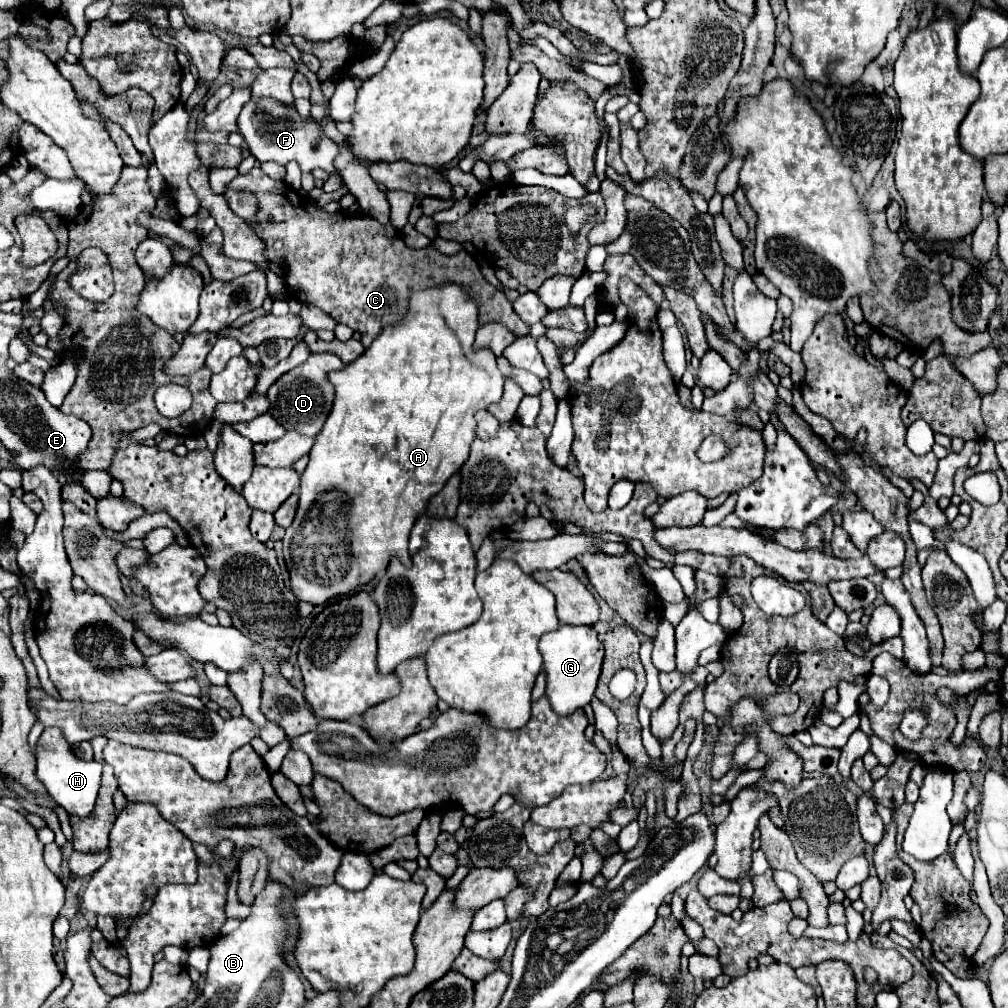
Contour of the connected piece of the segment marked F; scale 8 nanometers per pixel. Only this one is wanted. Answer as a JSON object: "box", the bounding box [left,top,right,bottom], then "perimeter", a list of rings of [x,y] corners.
{"box":[238,97,340,179],"perimeter":[[[262,97],[260,101],[250,99],[238,117],[238,131],[244,137],[244,143],[248,145],[250,153],[260,161],[274,161],[278,165],[286,165],[288,161],[296,161],[304,173],[310,173],[314,169],[324,169],[330,175],[336,175],[338,179],[340,173],[334,167],[334,159],[340,153],[340,147],[324,135],[322,123],[314,121],[308,117],[306,121],[298,115],[296,107],[288,107],[274,97]]]}

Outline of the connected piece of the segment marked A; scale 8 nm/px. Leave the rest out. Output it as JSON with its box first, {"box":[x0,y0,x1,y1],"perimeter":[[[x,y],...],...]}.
{"box":[282,285,504,605],"perimeter":[[[444,285],[444,289],[428,289],[412,295],[410,301],[412,309],[404,321],[392,329],[384,329],[380,337],[350,365],[346,365],[340,371],[330,373],[330,381],[336,389],[334,405],[330,411],[330,417],[326,419],[322,431],[318,433],[318,439],[314,447],[310,449],[310,463],[306,471],[302,473],[302,483],[300,483],[300,503],[296,517],[292,525],[286,529],[286,535],[282,537],[282,549],[284,549],[284,561],[288,567],[290,575],[290,585],[300,601],[308,601],[312,605],[322,605],[332,597],[348,595],[370,583],[378,571],[384,571],[390,561],[396,557],[400,559],[402,565],[410,567],[410,555],[408,555],[408,535],[420,515],[426,513],[430,497],[434,497],[446,481],[464,465],[468,459],[468,449],[470,443],[476,439],[476,421],[474,413],[480,409],[486,409],[488,403],[496,403],[502,397],[502,385],[504,377],[496,365],[496,355],[490,349],[474,349],[474,335],[478,325],[478,309],[476,303],[462,293],[458,285]]]}

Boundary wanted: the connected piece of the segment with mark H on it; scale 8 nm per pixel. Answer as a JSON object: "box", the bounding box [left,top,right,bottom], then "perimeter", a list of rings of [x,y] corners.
{"box":[36,727,102,817],"perimeter":[[[46,727],[36,743],[36,775],[44,783],[46,791],[54,797],[58,805],[62,805],[70,815],[84,817],[94,809],[94,801],[100,789],[100,773],[102,763],[98,761],[82,761],[74,755],[72,745],[64,739],[60,727]]]}

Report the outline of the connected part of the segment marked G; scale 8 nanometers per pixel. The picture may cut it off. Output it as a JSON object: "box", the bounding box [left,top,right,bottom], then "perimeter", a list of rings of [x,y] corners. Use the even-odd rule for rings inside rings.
{"box":[540,625,604,715],"perimeter":[[[562,625],[556,631],[542,635],[540,653],[544,657],[546,699],[550,701],[552,711],[558,715],[570,715],[588,705],[594,697],[604,659],[604,647],[598,641],[596,631],[588,625]]]}

